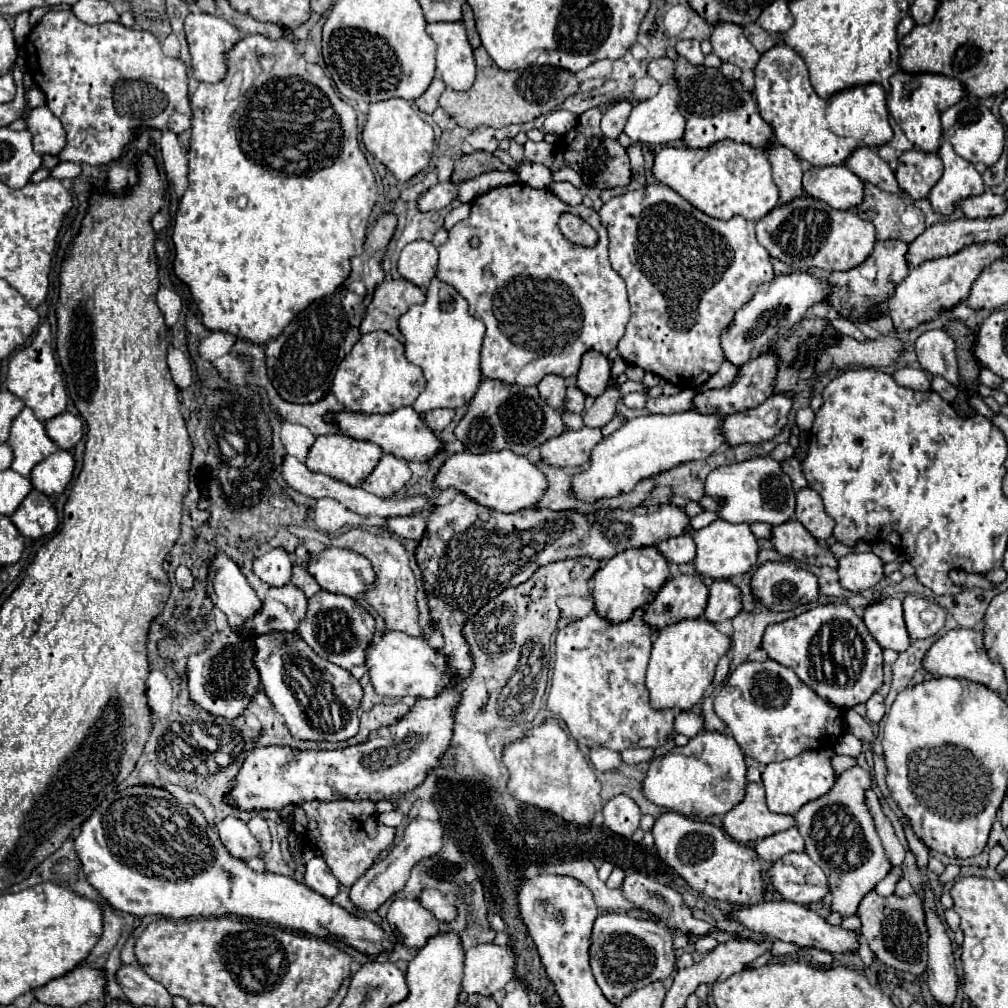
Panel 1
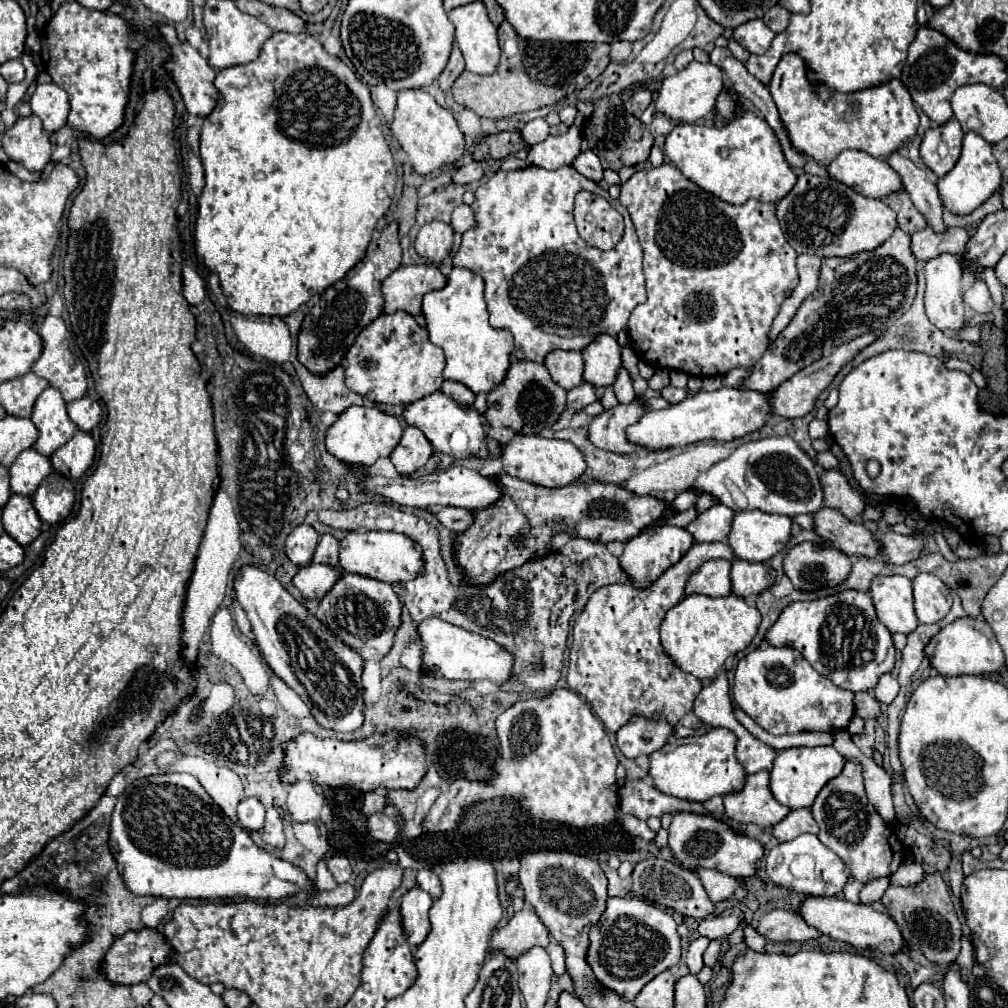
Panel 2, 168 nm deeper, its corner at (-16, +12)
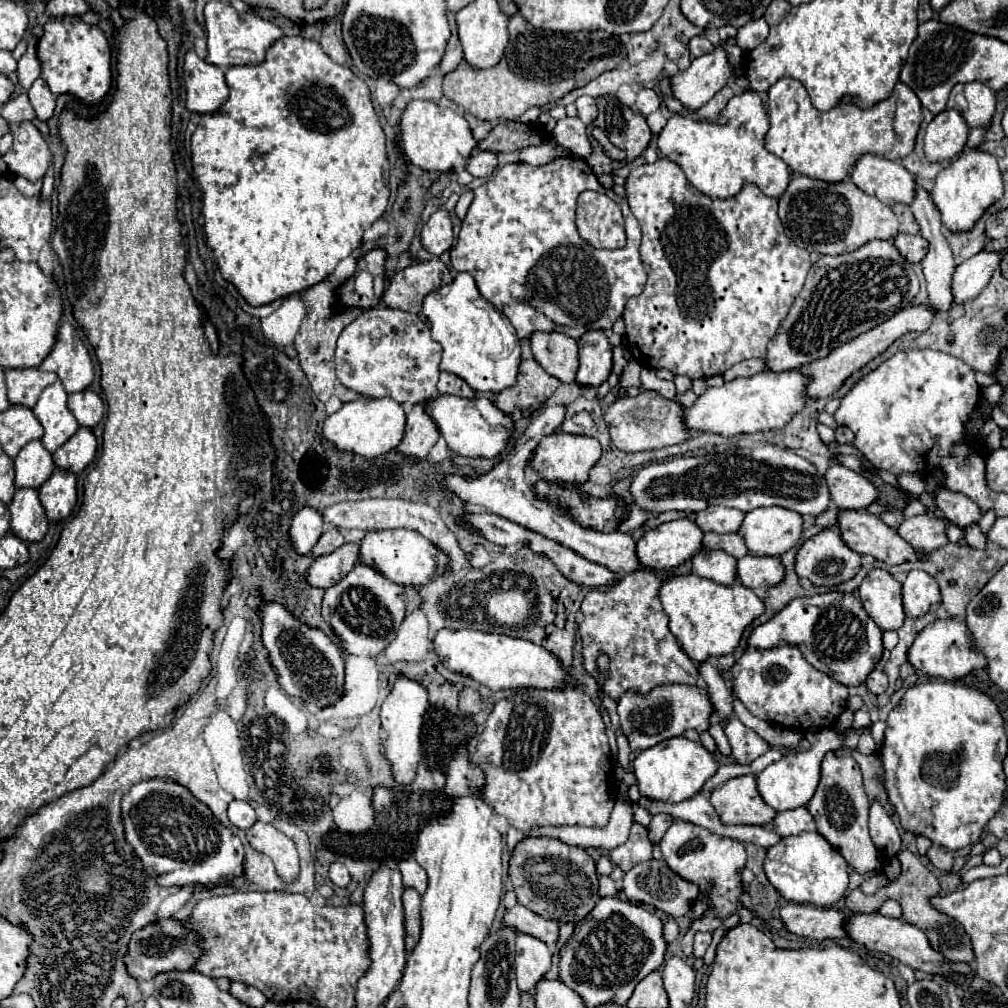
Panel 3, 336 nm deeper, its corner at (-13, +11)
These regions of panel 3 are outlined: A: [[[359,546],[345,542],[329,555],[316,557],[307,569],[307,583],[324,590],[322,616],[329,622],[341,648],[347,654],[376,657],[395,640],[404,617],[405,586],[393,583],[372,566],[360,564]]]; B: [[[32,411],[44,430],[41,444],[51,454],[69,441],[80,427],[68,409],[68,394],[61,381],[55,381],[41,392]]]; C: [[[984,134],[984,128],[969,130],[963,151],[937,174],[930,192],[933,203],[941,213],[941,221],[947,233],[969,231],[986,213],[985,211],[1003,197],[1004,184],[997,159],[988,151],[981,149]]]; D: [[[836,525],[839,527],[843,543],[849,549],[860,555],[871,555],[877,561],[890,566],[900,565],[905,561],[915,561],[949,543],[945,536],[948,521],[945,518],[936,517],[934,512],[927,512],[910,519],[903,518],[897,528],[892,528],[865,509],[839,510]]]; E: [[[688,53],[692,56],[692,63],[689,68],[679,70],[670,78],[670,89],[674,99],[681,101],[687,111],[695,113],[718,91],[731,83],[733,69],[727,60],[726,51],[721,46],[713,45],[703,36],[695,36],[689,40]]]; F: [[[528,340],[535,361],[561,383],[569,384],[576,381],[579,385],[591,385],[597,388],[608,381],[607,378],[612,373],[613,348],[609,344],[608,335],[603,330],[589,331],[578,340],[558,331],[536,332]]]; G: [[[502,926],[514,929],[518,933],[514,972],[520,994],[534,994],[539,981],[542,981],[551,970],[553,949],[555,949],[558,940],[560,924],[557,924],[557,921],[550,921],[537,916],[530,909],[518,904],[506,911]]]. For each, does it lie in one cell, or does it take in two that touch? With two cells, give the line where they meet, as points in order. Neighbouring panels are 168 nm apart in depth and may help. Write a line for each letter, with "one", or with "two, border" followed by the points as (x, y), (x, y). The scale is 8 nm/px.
A: two, border (359, 564), (341, 578), (324, 590)
B: one
C: one
D: two, border (896, 528), (896, 532), (921, 555)
E: two, border (716, 46), (711, 52), (692, 58)
F: two, border (578, 340), (579, 364), (575, 373), (575, 380)
G: two, border (518, 934), (522, 932), (532, 935), (545, 942), (552, 949)

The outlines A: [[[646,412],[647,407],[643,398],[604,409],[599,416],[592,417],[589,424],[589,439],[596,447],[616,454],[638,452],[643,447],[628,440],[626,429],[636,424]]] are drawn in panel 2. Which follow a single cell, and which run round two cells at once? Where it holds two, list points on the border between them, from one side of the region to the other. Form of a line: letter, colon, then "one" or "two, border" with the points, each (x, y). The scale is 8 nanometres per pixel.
A: one

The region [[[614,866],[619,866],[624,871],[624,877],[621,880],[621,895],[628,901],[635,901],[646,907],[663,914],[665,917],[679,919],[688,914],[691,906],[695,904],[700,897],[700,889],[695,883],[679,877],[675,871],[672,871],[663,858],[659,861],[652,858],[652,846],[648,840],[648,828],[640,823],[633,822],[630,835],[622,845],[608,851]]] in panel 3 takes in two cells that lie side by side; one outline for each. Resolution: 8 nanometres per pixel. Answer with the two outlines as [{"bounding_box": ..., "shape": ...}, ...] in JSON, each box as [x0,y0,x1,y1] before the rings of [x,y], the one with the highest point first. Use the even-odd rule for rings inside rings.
[{"bounding_box":[608,822,652,872],"shape":[[[633,822],[627,841],[608,853],[614,866],[619,866],[624,872],[632,869],[637,863],[651,860],[652,846],[648,840],[648,828]]]},{"bounding_box":[620,858,700,919],"shape":[[[651,858],[649,861],[637,863],[632,869],[624,872],[624,877],[620,883],[621,895],[628,901],[635,901],[646,907],[663,914],[665,917],[679,919],[688,914],[691,906],[695,904],[697,898],[700,897],[700,889],[695,883],[687,881],[685,878],[679,877],[675,871],[672,871],[669,865],[665,863],[663,858],[659,861]]]}]

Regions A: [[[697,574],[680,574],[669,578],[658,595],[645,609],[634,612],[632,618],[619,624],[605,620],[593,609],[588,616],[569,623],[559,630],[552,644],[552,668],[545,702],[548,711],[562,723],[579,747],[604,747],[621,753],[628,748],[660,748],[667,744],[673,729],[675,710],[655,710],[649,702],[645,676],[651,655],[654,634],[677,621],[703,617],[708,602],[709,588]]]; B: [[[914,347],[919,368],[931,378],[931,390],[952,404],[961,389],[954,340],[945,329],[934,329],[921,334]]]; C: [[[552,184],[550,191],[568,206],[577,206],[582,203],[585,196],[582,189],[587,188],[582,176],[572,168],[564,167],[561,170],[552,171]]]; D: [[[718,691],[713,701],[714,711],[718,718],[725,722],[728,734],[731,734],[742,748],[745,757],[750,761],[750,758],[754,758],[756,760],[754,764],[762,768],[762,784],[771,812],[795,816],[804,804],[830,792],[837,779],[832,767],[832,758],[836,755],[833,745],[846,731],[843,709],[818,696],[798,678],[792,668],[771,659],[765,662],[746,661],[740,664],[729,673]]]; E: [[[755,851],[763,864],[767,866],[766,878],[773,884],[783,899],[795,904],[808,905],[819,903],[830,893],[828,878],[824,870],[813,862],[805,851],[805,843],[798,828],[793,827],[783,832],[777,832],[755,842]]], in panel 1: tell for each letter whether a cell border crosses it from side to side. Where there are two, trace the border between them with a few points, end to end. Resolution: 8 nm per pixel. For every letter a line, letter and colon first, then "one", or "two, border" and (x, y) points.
A: two, border (644, 609), (642, 620), (654, 633)
B: two, border (931, 378), (939, 375), (957, 390)
C: two, border (552, 181), (567, 180), (581, 189)
D: two, border (832, 747), (827, 746), (820, 749), (807, 748), (793, 757), (768, 763), (762, 768)
E: two, border (804, 851), (789, 851), (767, 866)

